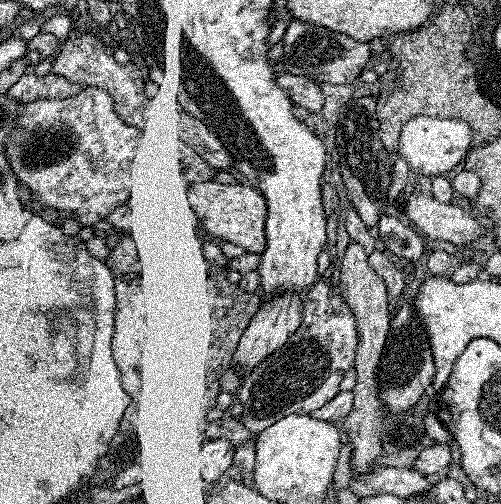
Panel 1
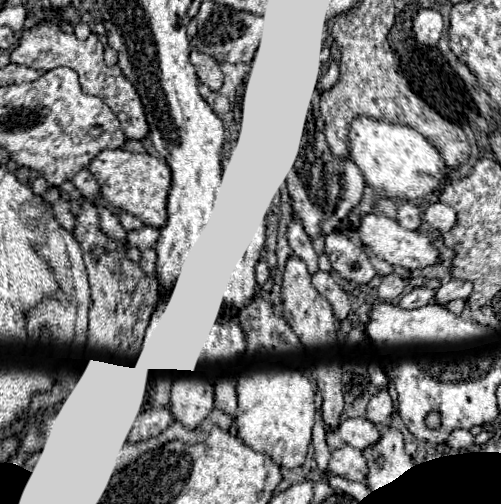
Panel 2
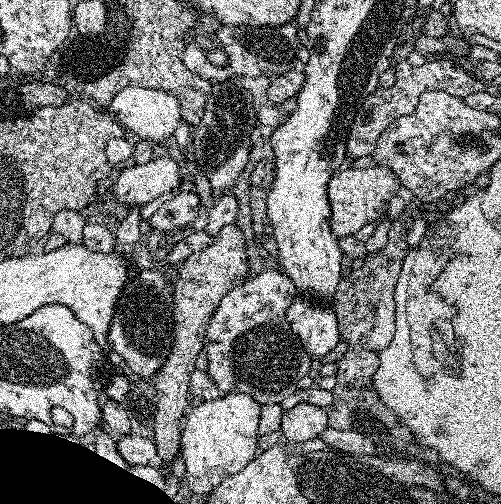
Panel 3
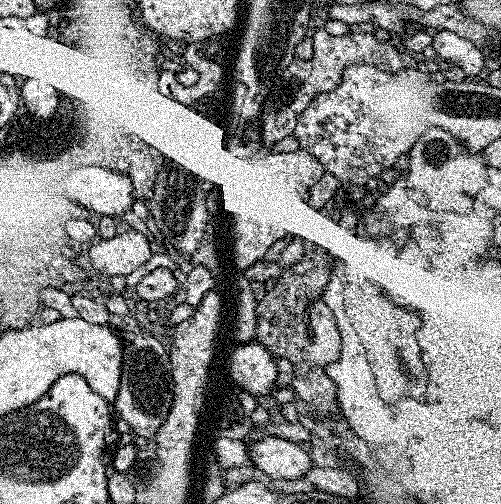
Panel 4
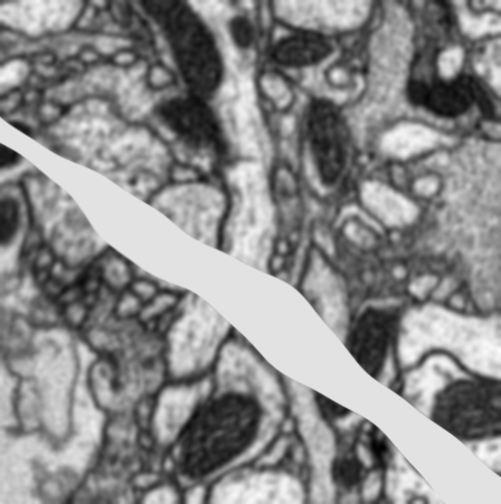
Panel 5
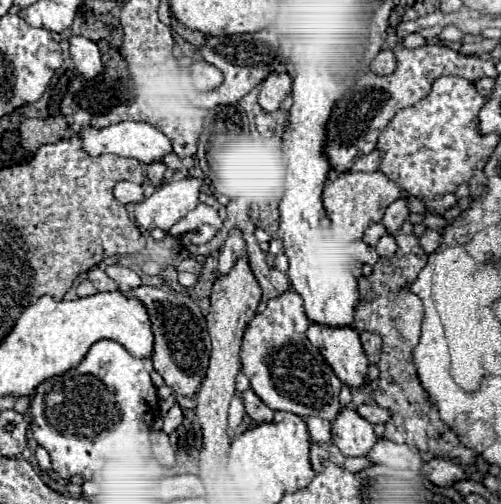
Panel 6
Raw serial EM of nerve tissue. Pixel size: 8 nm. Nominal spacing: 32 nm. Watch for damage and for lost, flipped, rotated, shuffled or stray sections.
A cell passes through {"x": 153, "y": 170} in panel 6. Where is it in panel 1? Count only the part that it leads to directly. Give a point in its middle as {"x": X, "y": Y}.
{"x": 441, "y": 190}

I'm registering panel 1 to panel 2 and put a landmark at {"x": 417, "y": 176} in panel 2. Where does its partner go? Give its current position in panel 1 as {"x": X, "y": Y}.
{"x": 449, "y": 152}

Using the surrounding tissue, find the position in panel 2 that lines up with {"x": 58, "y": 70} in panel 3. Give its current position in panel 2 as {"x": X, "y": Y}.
{"x": 477, "y": 104}

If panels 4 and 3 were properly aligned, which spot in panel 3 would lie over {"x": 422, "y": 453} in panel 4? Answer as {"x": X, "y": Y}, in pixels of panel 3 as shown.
{"x": 463, "y": 424}

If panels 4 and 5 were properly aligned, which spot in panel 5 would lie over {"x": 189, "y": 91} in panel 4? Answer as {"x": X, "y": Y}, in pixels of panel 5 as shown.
{"x": 336, "y": 90}

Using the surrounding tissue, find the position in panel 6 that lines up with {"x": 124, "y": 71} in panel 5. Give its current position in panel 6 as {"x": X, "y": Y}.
{"x": 416, "y": 53}

